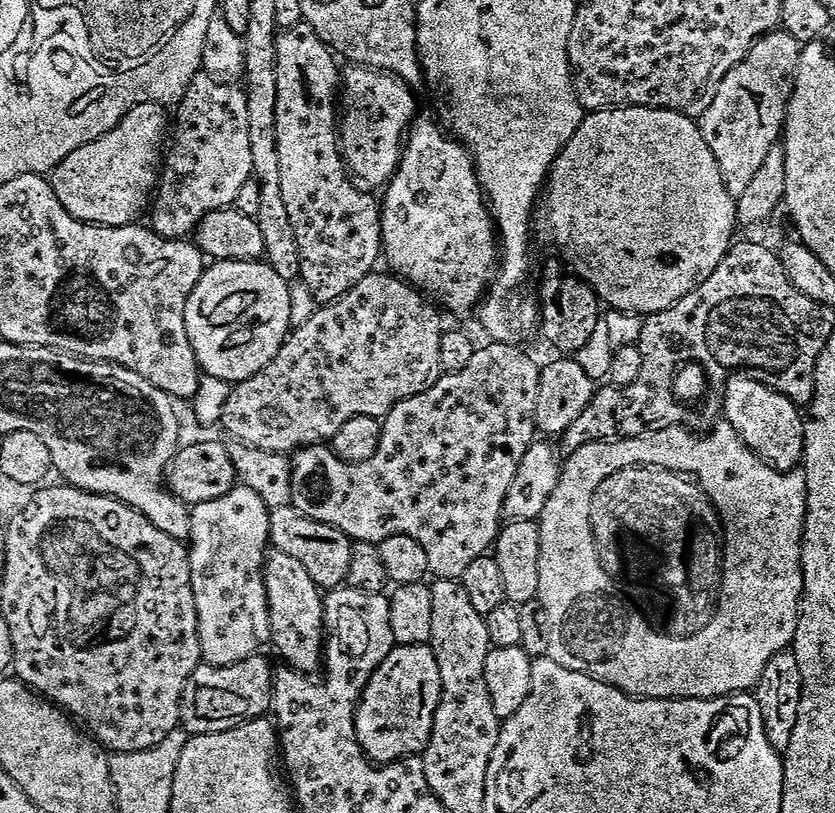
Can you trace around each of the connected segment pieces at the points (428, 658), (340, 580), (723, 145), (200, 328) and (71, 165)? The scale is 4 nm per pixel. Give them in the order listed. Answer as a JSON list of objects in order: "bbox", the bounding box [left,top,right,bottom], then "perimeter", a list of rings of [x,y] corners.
[{"bbox":[354,646,444,766],"perimeter":[[[397,646],[378,664],[370,677],[384,703],[384,712],[360,712],[354,716],[356,741],[364,755],[379,766],[421,755],[432,737],[432,727],[444,693],[442,674],[431,647]]]},{"bbox":[271,508,354,590],"perimeter":[[[277,508],[272,512],[271,543],[278,551],[285,552],[292,558],[302,562],[309,571],[310,578],[321,590],[341,587],[352,573],[354,559],[354,541],[336,528],[307,520],[295,508]]]},{"bbox":[699,30,801,198],"perimeter":[[[777,30],[763,36],[743,62],[726,74],[710,110],[699,121],[700,133],[706,138],[706,146],[710,146],[733,198],[746,194],[770,150],[781,143],[796,76],[800,73],[801,53],[800,41],[789,32]]]},{"bbox":[186,260,292,384],"perimeter":[[[227,260],[209,265],[186,306],[187,337],[194,346],[201,371],[229,384],[257,376],[275,358],[292,328],[289,281],[266,262]]]},{"bbox":[50,103,169,228],"perimeter":[[[159,103],[138,104],[129,110],[128,115],[121,120],[117,128],[83,144],[78,150],[56,165],[50,176],[52,189],[56,192],[58,202],[71,216],[78,218],[84,224],[98,224],[101,228],[124,228],[128,224],[137,223],[148,204],[148,195],[158,188],[162,175],[160,163],[164,160],[164,139],[169,139],[168,116]]]}]

